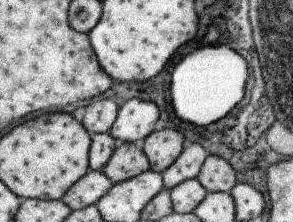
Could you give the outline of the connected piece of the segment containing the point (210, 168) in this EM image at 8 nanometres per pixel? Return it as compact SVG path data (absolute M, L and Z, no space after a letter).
M217 156L204 159L196 179L206 193L228 193L237 183L234 170Z

